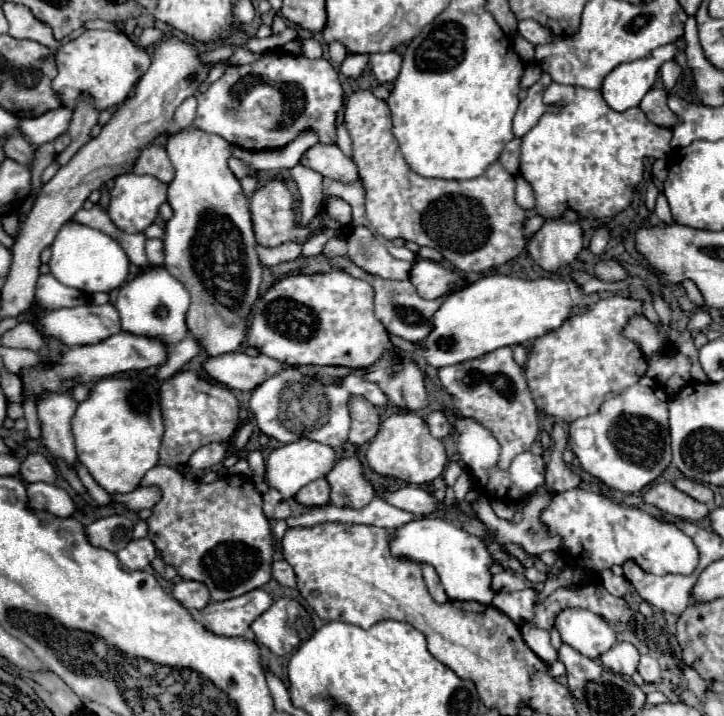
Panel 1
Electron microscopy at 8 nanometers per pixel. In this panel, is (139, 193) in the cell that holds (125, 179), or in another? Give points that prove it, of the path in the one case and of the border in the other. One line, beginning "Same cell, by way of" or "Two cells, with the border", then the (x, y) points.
Same cell, by way of (131, 187)

